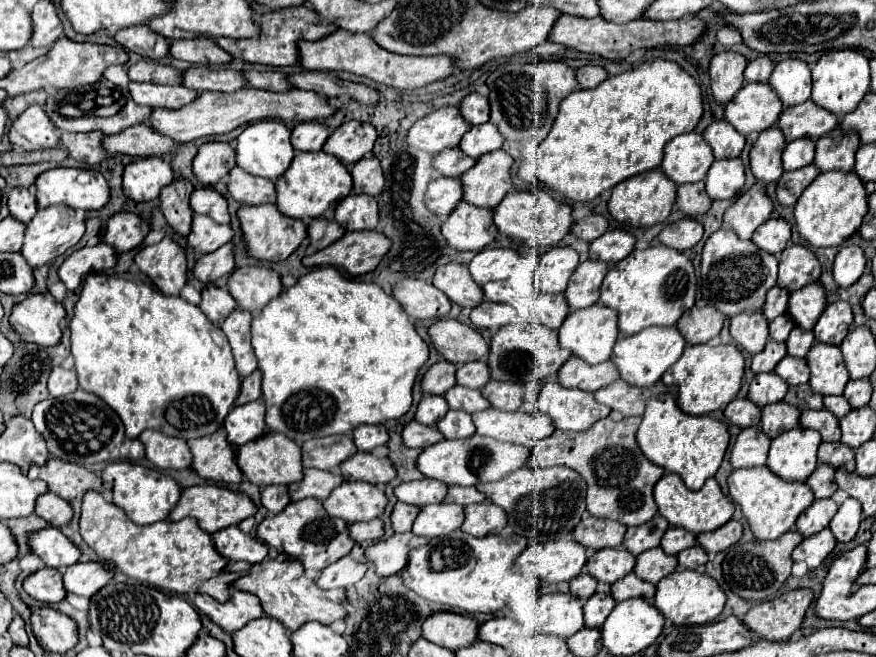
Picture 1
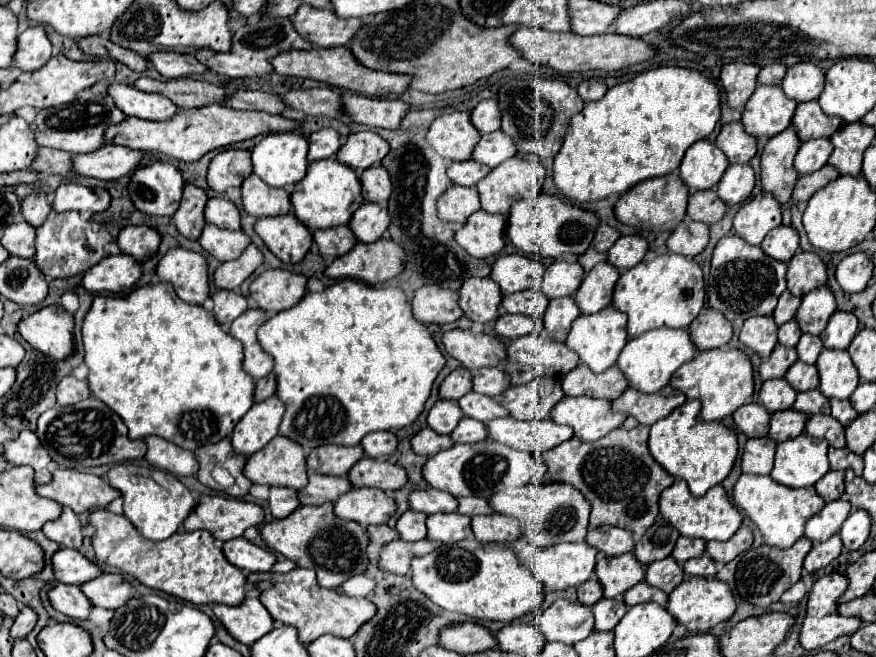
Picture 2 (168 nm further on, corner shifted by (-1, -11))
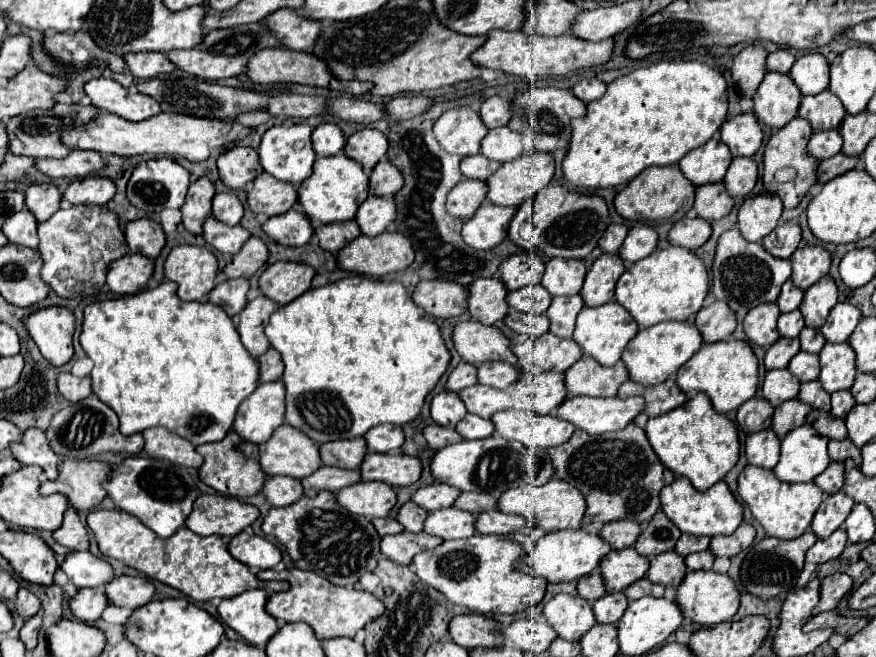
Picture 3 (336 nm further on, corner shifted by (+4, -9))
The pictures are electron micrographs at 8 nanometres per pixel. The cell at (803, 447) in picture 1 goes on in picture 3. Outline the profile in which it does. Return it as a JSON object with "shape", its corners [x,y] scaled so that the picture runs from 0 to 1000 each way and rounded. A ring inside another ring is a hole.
{"shape":[[[924,645],[903,654],[892,670],[892,694],[882,721],[901,737],[928,734],[946,709],[944,667],[935,664]]]}

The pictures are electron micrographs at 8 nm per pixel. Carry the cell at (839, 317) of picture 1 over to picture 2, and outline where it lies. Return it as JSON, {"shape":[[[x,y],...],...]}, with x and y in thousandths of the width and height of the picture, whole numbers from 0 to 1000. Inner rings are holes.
{"shape":[[[952,475],[943,502],[936,508],[941,530],[968,530],[979,505],[979,487],[970,475]]]}

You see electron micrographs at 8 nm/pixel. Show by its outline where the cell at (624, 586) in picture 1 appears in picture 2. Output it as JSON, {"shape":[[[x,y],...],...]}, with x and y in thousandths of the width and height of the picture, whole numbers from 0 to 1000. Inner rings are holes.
{"shape":[[[728,886],[726,892],[721,892],[715,904],[712,904],[712,916],[719,922],[726,922],[726,919],[733,919],[733,916],[751,916],[753,922],[760,922],[763,919],[763,907],[747,895],[747,892],[740,892],[737,886]]]}

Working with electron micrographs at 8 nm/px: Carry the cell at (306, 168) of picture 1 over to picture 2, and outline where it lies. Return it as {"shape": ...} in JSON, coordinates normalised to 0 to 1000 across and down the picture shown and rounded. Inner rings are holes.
{"shape":[[[384,240],[356,247],[349,271],[340,277],[333,292],[336,326],[356,353],[363,347],[381,347],[381,344],[397,341],[402,335],[402,326],[413,314],[413,307],[416,301],[413,301],[413,283],[409,265],[400,253],[388,250]]]}

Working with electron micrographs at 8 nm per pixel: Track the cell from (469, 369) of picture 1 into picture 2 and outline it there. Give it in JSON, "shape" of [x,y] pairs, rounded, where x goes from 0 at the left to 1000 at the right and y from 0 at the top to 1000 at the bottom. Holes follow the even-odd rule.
{"shape":[[[548,560],[541,566],[541,594],[555,603],[571,603],[582,588],[580,572],[571,560]]]}

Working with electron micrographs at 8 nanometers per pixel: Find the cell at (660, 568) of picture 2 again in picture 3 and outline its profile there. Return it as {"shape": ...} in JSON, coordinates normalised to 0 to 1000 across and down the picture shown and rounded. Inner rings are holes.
{"shape":[[[768,837],[743,849],[743,861],[739,868],[739,880],[745,889],[757,889],[757,892],[766,892],[766,895],[773,895],[782,874],[784,874],[782,855]]]}

